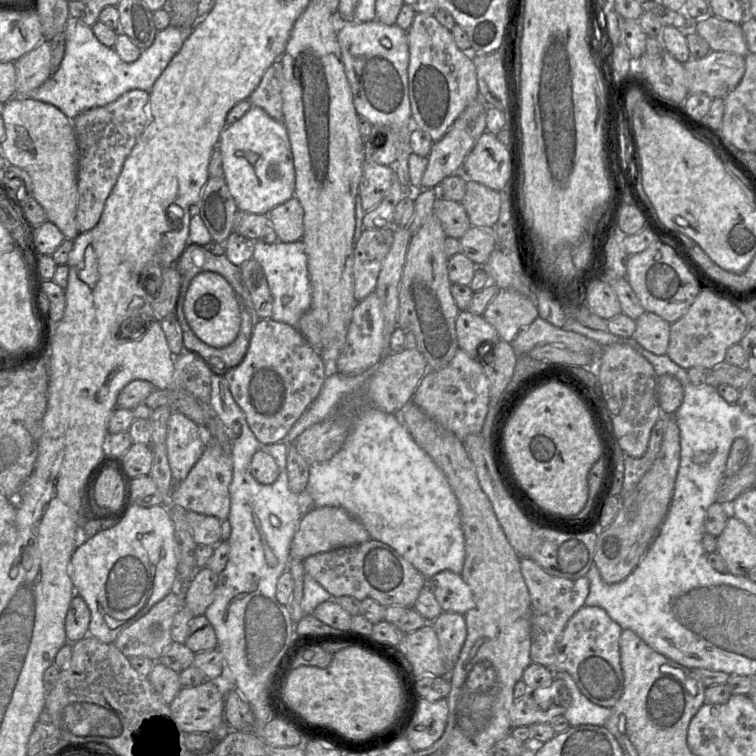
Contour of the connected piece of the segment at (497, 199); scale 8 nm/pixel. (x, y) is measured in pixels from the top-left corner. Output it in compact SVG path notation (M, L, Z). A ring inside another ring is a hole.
M467 179L465 196L460 203L471 226L493 229L500 215L501 193Z

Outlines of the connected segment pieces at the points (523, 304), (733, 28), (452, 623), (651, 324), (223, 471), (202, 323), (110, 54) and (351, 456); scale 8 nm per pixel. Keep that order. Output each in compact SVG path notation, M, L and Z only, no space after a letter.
M499 289L483 313L485 320L496 329L499 338L509 343L538 316L532 296L507 289Z
M709 14L694 21L692 28L708 42L711 51L736 53L743 57L749 53L741 23L734 23Z
M443 611L431 624L439 640L449 680L467 637L464 615Z
M645 311L635 322L636 329L632 338L653 354L667 354L671 323L648 311Z
M208 439L207 447L190 471L187 478L176 483L169 495L170 504L179 505L186 511L214 516L221 521L227 520L230 512L229 487L233 478L233 460L230 452L225 452L217 441Z
M202 272L191 281L184 301L184 314L194 334L213 348L225 348L232 344L240 331L240 308L234 289L218 273Z
M69 16L64 30L63 59L58 69L41 86L32 91L29 97L56 106L70 120L74 120L87 110L116 101L130 90L149 92L172 58L179 52L191 31L192 28L178 28L172 25L157 30L152 45L141 50L136 61L126 63L120 59L113 47L106 47L98 41L90 26Z
M367 406L355 417L351 432L342 449L330 460L310 465L309 480L306 491L312 497L315 507L339 507L352 514L367 530L370 539L382 542L393 548L400 556L412 564L426 579L448 570L461 574L465 560L465 538L460 520L460 508L445 475L431 457L413 440L398 414L385 413L380 409Z

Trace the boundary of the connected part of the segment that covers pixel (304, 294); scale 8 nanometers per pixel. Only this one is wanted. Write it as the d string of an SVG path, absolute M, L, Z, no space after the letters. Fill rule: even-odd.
M302 240L272 244L255 241L253 259L263 268L272 296L272 319L297 327L301 317L310 310L312 289L308 273L307 255Z

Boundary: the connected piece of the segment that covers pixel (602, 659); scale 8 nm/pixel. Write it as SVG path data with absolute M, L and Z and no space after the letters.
M584 605L567 622L554 648L555 666L549 669L554 673L559 671L569 673L580 692L588 700L611 709L621 697L624 689L620 656L620 635L622 630L621 626L612 620L603 608Z

